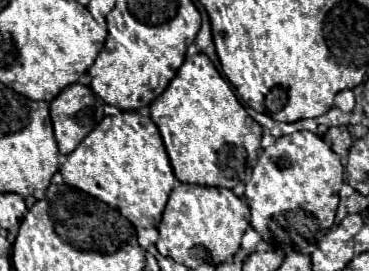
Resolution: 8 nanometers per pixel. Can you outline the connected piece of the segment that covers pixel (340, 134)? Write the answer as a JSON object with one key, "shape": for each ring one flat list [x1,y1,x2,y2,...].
{"shape":[[331,127,329,129,329,139,331,139,331,147,335,153,339,155,347,155,351,145,353,145,353,135,347,131,347,129,341,129,341,127]]}

